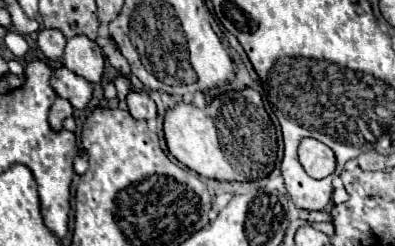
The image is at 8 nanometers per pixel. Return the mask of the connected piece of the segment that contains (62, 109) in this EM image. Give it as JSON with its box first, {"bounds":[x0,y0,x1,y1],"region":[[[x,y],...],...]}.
{"bounds":[48,98,74,130],"region":[[[56,98],[56,102],[54,102],[52,108],[50,108],[50,116],[48,116],[50,126],[52,126],[54,130],[60,130],[60,128],[62,128],[62,120],[68,118],[68,116],[72,116],[72,114],[74,114],[72,104],[70,104],[66,98]]]}

